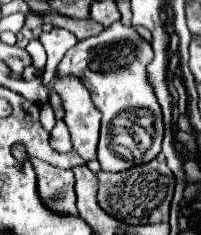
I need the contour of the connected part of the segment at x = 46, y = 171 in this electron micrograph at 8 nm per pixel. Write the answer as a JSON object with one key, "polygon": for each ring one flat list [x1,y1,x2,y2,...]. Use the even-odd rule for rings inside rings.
{"polygon":[[33,159,33,167,37,173,37,187,43,203,59,213,77,213,73,171,51,167,39,159]]}

